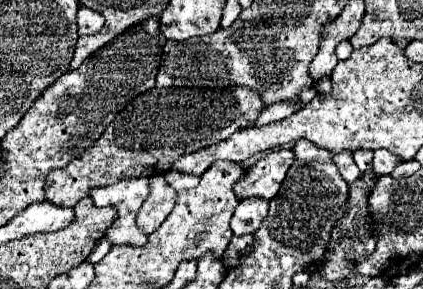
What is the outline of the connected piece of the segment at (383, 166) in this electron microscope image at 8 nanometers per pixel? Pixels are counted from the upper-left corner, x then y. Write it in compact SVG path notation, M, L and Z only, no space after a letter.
M375 150L373 152L373 172L377 176L383 176L383 174L391 174L391 170L401 162L395 154L391 154L389 150Z

